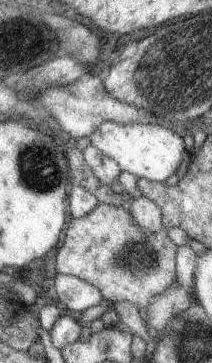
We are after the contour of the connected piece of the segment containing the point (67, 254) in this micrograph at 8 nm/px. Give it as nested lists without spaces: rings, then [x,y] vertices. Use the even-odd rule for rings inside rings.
[[[100,202],[100,206],[84,218],[72,218],[66,230],[66,242],[62,244],[56,256],[56,270],[62,276],[74,276],[92,284],[96,290],[102,292],[104,300],[110,304],[128,302],[140,310],[148,310],[154,296],[164,294],[168,288],[172,288],[178,282],[176,280],[176,246],[170,240],[166,228],[160,234],[150,236],[134,222],[132,212],[110,206],[108,202]]]

